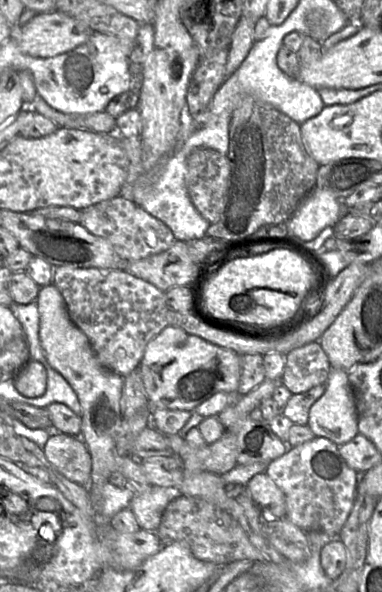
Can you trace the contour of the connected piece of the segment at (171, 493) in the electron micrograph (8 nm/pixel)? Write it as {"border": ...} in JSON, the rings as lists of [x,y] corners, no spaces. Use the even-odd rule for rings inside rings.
{"border":[[[155,486],[136,492],[130,503],[141,529],[157,532],[168,504],[178,495],[174,487]]]}

